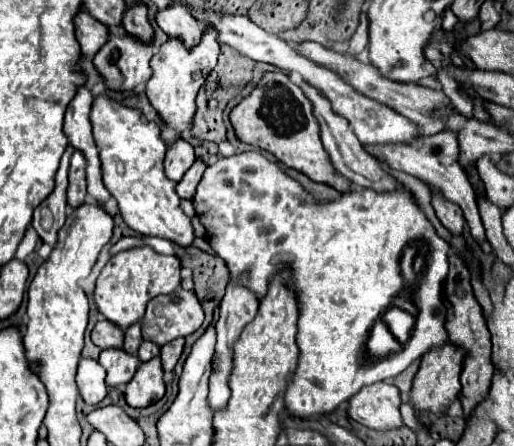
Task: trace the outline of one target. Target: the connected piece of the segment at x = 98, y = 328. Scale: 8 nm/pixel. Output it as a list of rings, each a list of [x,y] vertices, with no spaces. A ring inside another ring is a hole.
[[[98,320],[98,324],[92,330],[92,342],[98,348],[120,348],[124,342],[124,330],[108,320]]]

